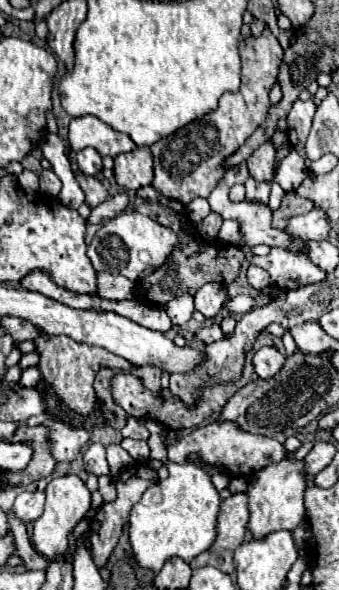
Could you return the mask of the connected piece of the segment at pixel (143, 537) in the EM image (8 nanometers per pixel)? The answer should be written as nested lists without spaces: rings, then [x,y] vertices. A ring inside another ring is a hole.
[[[146,420],[145,426],[150,432],[147,440],[150,446],[150,458],[161,459],[170,470],[166,480],[152,484],[140,502],[130,512],[130,544],[132,552],[140,566],[160,572],[164,562],[172,556],[180,556],[182,560],[190,562],[198,554],[206,552],[216,540],[216,526],[220,514],[220,494],[210,482],[210,476],[192,462],[174,464],[168,460],[166,447],[162,444],[162,424],[155,420]]]

